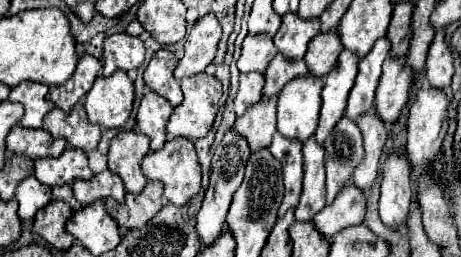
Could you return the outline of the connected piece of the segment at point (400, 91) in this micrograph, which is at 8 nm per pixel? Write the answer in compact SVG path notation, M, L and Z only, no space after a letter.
M388 57L384 61L384 71L376 89L374 109L376 115L386 123L396 123L400 111L408 103L408 91L412 87L412 71L404 67L404 59Z

